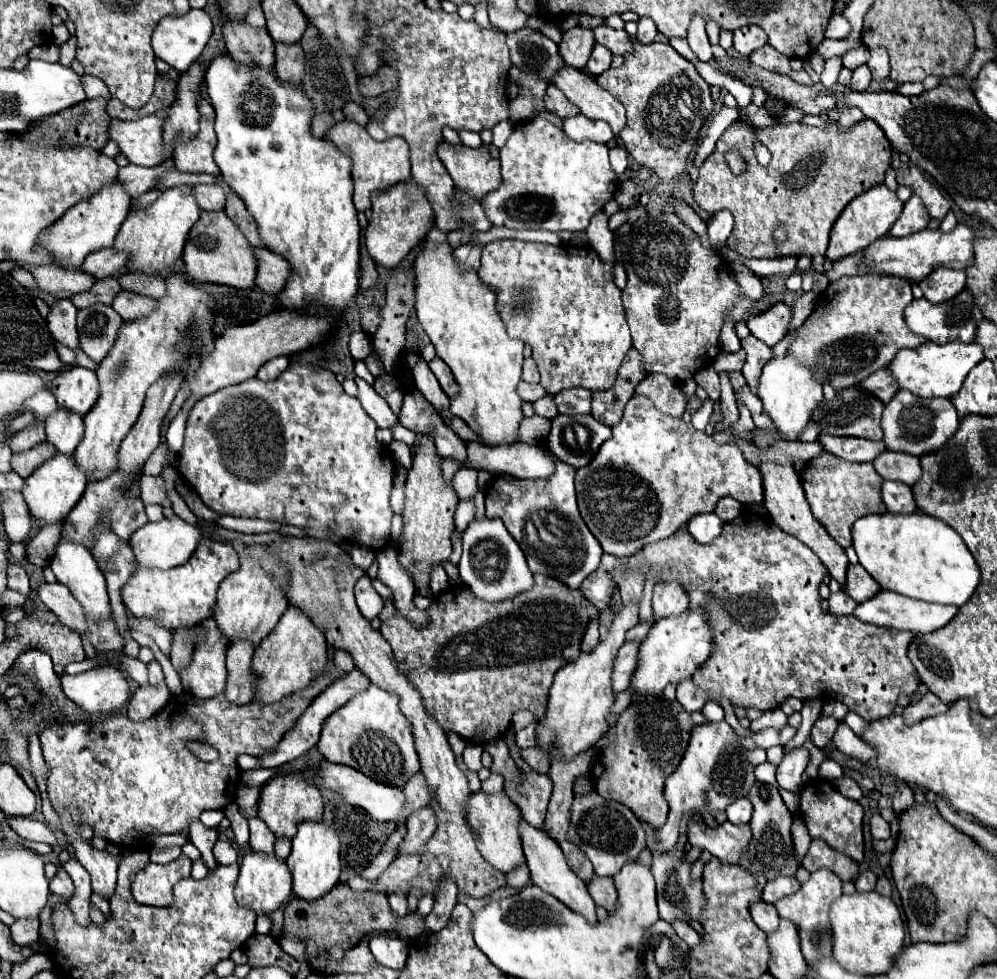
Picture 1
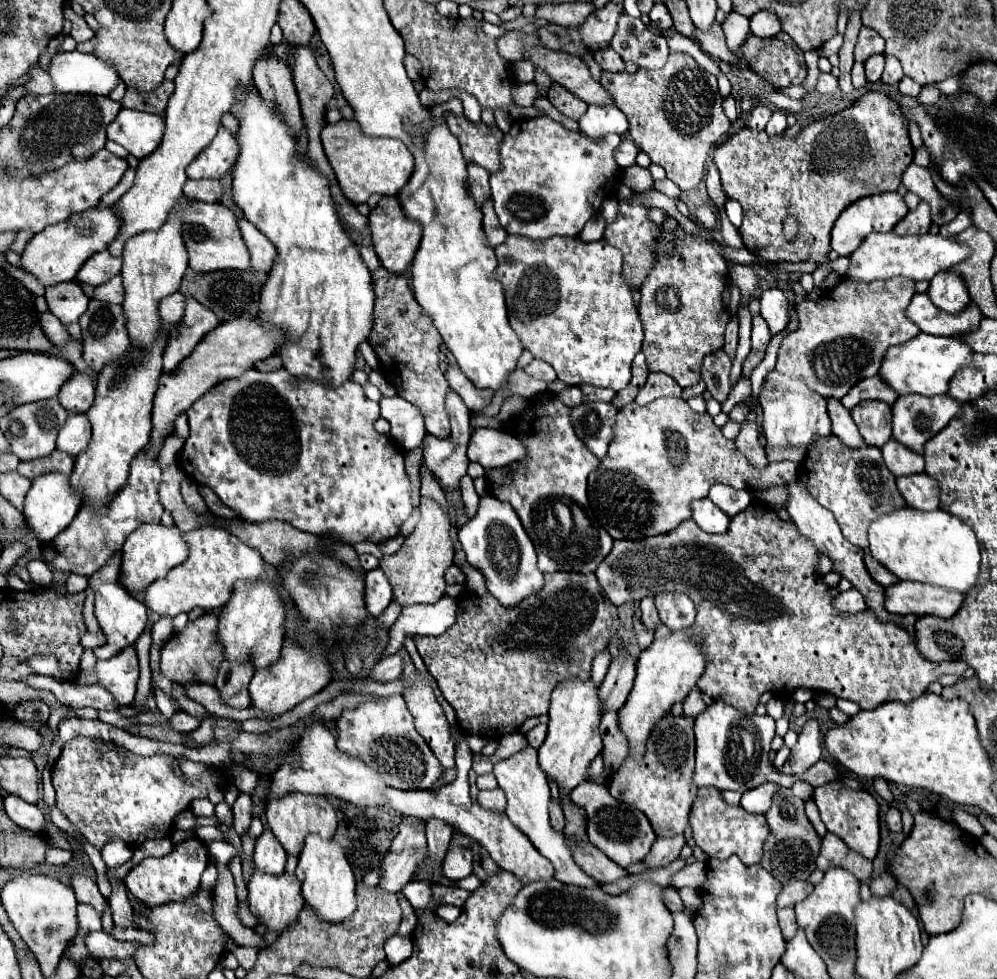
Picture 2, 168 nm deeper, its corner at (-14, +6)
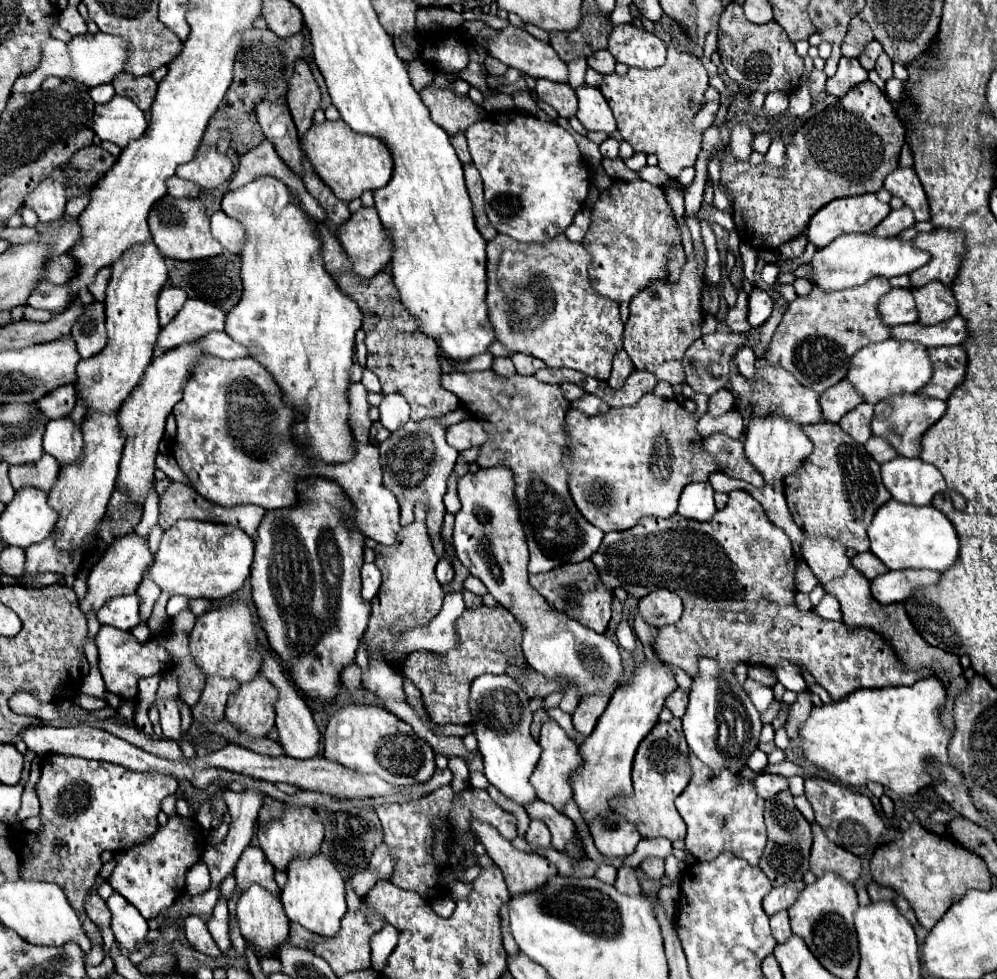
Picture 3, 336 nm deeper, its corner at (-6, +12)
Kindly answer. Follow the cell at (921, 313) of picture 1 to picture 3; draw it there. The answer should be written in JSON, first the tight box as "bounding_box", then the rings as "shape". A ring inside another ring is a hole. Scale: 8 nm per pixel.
{"bounding_box":[880,288,918,326],"shape":[[[892,288],[888,296],[880,298],[880,318],[888,326],[898,324],[912,324],[918,320],[918,310],[912,298],[912,292],[908,288]]]}

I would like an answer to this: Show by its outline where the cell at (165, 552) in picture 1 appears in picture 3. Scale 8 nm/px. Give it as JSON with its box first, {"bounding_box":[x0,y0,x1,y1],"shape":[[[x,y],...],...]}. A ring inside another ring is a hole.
{"bounding_box":[78,532,152,612],"shape":[[[134,532],[128,534],[128,536],[114,538],[114,542],[108,546],[106,554],[100,558],[100,562],[92,568],[92,572],[88,576],[86,596],[78,600],[80,610],[82,612],[96,612],[102,604],[106,604],[114,596],[134,594],[138,584],[142,582],[142,574],[144,574],[144,570],[148,568],[150,562],[152,562],[152,554],[150,554],[148,542],[144,538],[136,536]]]}

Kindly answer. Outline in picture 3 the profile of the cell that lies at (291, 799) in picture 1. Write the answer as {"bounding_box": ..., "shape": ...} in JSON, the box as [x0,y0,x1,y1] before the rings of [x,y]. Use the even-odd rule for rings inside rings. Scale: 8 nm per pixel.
{"bounding_box":[258,804,324,870],"shape":[[[286,804],[282,818],[276,822],[268,816],[268,808],[260,810],[258,844],[264,850],[270,864],[274,864],[274,870],[286,870],[294,858],[308,858],[318,854],[322,838],[324,838],[324,826],[320,822],[320,816],[312,808],[298,808],[298,806]]]}

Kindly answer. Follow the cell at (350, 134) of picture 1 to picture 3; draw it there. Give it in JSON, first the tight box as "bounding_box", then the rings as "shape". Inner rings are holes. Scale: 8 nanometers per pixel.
{"bounding_box":[302,120,394,202],"shape":[[[326,120],[324,124],[312,124],[312,128],[302,138],[302,150],[308,156],[308,162],[312,164],[320,180],[326,182],[326,186],[334,192],[336,198],[346,202],[360,198],[360,194],[366,190],[386,186],[394,168],[392,154],[388,146],[382,144],[382,140],[352,132],[342,120]]]}

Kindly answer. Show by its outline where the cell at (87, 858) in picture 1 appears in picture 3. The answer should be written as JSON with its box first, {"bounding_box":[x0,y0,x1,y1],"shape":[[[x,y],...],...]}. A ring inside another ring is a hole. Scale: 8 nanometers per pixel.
{"bounding_box":[106,894,148,956],"shape":[[[112,894],[106,904],[112,912],[112,932],[120,946],[120,952],[124,956],[130,956],[134,950],[138,950],[138,942],[146,938],[148,922],[120,894]]]}

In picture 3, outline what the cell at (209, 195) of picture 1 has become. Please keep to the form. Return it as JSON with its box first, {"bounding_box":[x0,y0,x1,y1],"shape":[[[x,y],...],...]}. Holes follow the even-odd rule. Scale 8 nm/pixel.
{"bounding_box":[168,176,200,198],"shape":[[[172,176],[172,178],[168,178],[168,194],[174,198],[198,198],[200,188],[188,180]]]}

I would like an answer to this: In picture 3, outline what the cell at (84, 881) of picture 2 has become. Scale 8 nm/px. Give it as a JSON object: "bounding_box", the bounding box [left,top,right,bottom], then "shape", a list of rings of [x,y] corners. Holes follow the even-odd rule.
{"bounding_box":[86,894,110,926],"shape":[[[90,894],[86,900],[86,914],[96,926],[110,926],[110,912],[106,902],[98,894]]]}

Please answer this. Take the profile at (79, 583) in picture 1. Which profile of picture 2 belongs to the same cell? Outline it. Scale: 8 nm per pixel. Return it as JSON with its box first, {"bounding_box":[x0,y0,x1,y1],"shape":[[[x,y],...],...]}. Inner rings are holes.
{"bounding_box":[94,580,146,660],"shape":[[[94,580],[94,596],[96,596],[96,618],[100,628],[104,630],[108,644],[102,648],[94,648],[94,654],[98,660],[106,660],[108,656],[118,654],[122,648],[132,646],[138,636],[144,632],[146,626],[146,606],[140,604],[136,598],[132,598],[120,584],[116,582],[102,582],[102,580]]]}

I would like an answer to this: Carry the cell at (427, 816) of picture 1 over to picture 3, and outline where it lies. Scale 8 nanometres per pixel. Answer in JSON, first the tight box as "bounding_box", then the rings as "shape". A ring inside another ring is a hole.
{"bounding_box":[350,870,378,898],"shape":[[[362,870],[362,872],[358,872],[358,874],[352,876],[350,886],[352,886],[352,890],[354,890],[360,898],[364,898],[366,892],[368,892],[376,882],[378,882],[378,880],[376,880],[376,874],[372,874],[370,870]]]}

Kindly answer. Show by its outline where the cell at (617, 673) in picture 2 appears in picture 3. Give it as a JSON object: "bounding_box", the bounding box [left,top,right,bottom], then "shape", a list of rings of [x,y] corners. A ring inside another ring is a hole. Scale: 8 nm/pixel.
{"bounding_box":[572,694,610,736],"shape":[[[604,694],[584,696],[584,700],[578,704],[578,708],[576,708],[574,714],[572,714],[574,730],[576,730],[578,734],[582,734],[582,736],[588,736],[588,734],[594,730],[594,726],[596,726],[596,722],[598,722],[600,714],[604,712],[608,700],[610,700],[610,698],[604,696]]]}

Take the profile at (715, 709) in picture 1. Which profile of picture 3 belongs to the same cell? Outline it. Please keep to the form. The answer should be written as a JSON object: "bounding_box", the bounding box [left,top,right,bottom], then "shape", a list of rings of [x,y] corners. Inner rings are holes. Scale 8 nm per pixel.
{"bounding_box":[671,665,692,690],"shape":[[[671,665],[671,668],[674,672],[678,687],[683,690],[689,690],[692,684],[692,678],[677,666]]]}

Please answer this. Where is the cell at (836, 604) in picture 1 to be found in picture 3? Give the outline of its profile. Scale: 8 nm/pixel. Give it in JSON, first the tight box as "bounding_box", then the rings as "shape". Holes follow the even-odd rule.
{"bounding_box":[814,594,842,620],"shape":[[[824,594],[824,598],[820,600],[820,604],[814,608],[818,616],[822,616],[824,620],[842,620],[842,612],[840,612],[840,604],[836,598],[832,598],[830,594]]]}

